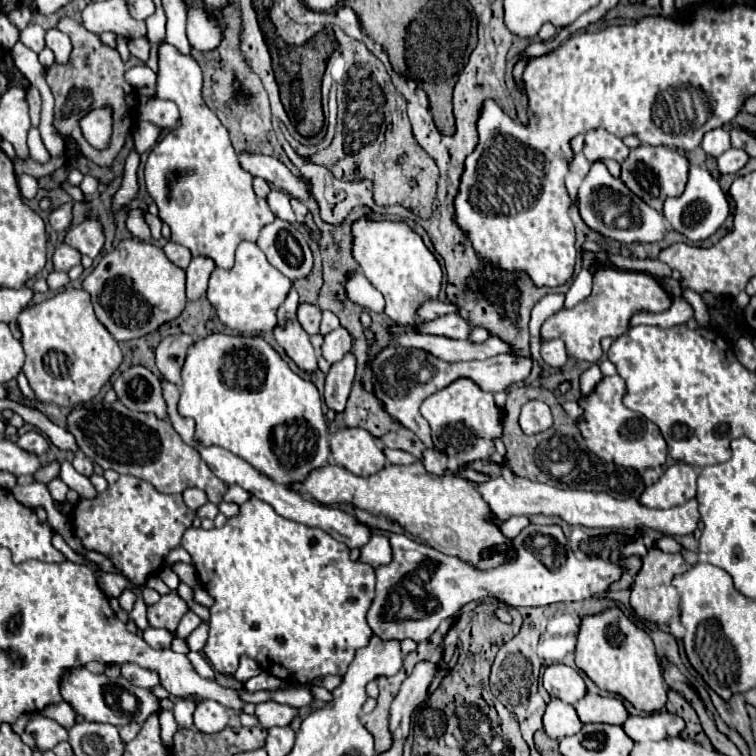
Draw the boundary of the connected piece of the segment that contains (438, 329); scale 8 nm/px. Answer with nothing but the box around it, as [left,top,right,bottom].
[419,314,471,340]

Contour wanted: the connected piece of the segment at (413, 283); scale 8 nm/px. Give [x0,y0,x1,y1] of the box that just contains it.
[351,216,443,326]

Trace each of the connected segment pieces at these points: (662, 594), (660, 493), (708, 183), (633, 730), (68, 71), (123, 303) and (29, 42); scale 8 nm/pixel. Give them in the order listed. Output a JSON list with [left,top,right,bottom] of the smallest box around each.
[[629,546,689,624],[639,464,697,508],[663,166,729,242],[623,712,685,742],[47,18,137,166],[83,240,187,340],[21,24,45,52]]

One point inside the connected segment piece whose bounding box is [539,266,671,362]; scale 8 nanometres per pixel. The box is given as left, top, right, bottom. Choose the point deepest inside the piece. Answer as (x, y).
(617, 294)

